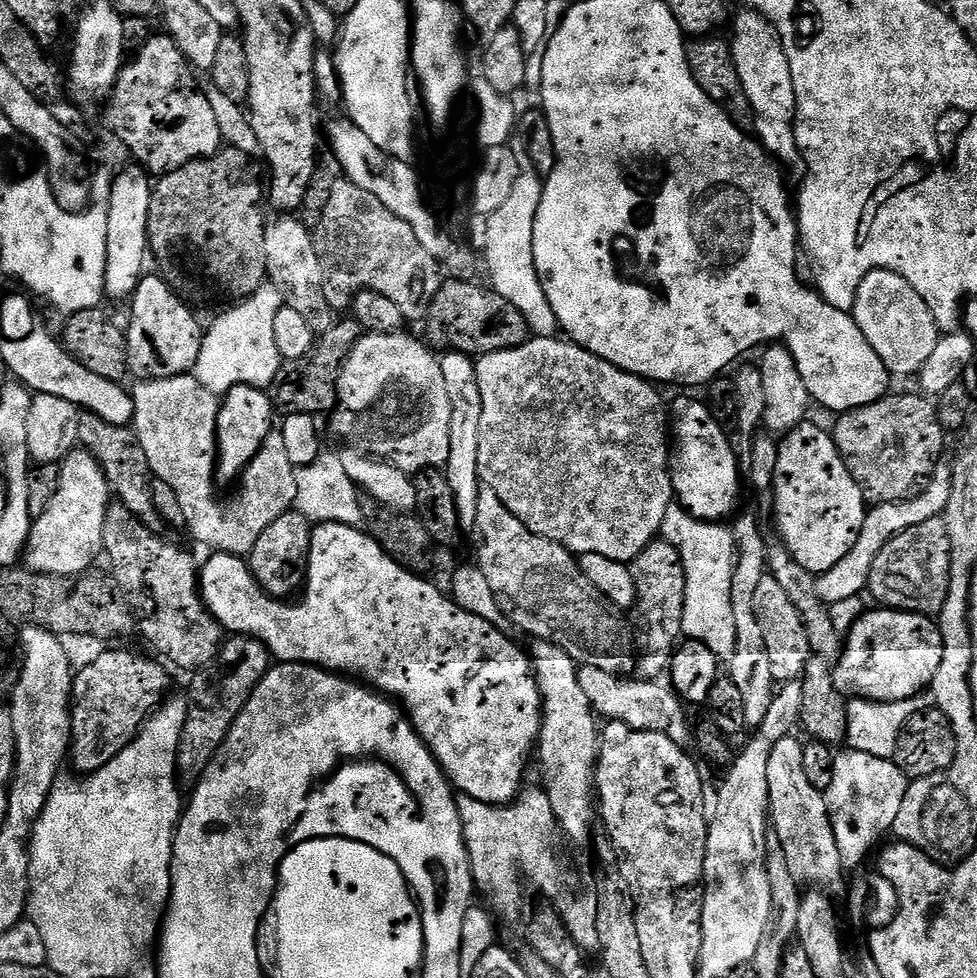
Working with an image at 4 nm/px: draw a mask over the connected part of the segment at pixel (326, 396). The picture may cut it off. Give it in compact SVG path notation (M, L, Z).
M351 318L345 320L337 319L330 326L330 330L319 333L318 339L312 349L302 358L285 360L281 363L280 372L274 381L274 400L288 412L298 414L325 414L331 413L336 407L338 398L338 382L340 372L344 364L350 358L354 346L359 342L360 337L365 335L363 326Z

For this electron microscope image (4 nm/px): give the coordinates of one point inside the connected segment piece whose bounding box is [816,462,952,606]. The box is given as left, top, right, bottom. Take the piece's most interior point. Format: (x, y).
(882, 522)

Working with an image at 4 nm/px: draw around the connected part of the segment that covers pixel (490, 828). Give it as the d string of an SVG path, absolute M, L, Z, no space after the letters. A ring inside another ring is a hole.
M521 787L520 793L509 804L487 804L478 802L478 798L470 798L463 794L457 795L456 805L458 814L462 818L464 827L464 841L468 844L468 857L472 860L472 879L475 887L492 903L491 911L504 920L516 920L524 912L524 891L528 884L536 892L545 896L547 903L555 908L563 918L568 933L578 942L585 953L592 954L599 949L598 942L598 898L591 887L584 888L584 884L568 869L566 861L560 857L556 849L558 825L554 818L554 810L550 806L550 798L546 798L543 787Z

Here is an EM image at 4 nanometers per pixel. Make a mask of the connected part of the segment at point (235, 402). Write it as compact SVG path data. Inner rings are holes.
M249 384L232 387L221 399L217 416L217 477L230 482L239 479L247 465L257 455L267 436L273 431L273 399L265 389L252 387Z

